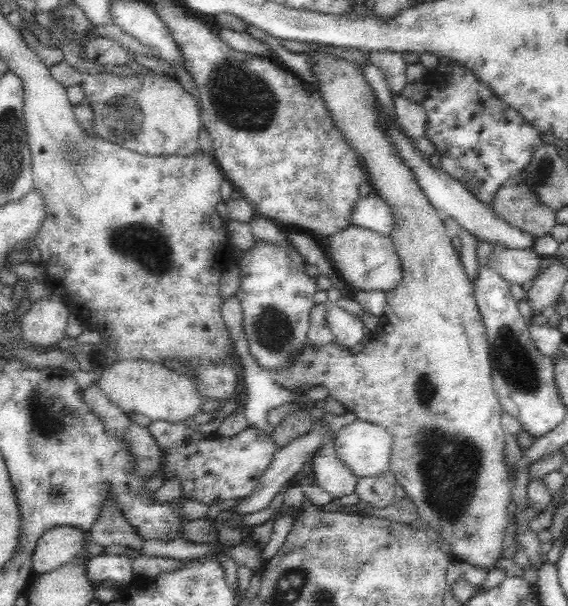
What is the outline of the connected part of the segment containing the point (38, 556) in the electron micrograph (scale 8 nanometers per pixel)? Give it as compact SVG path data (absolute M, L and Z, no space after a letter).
M60 525L48 529L38 539L32 553L32 568L36 573L59 569L84 546L83 529L73 525Z

